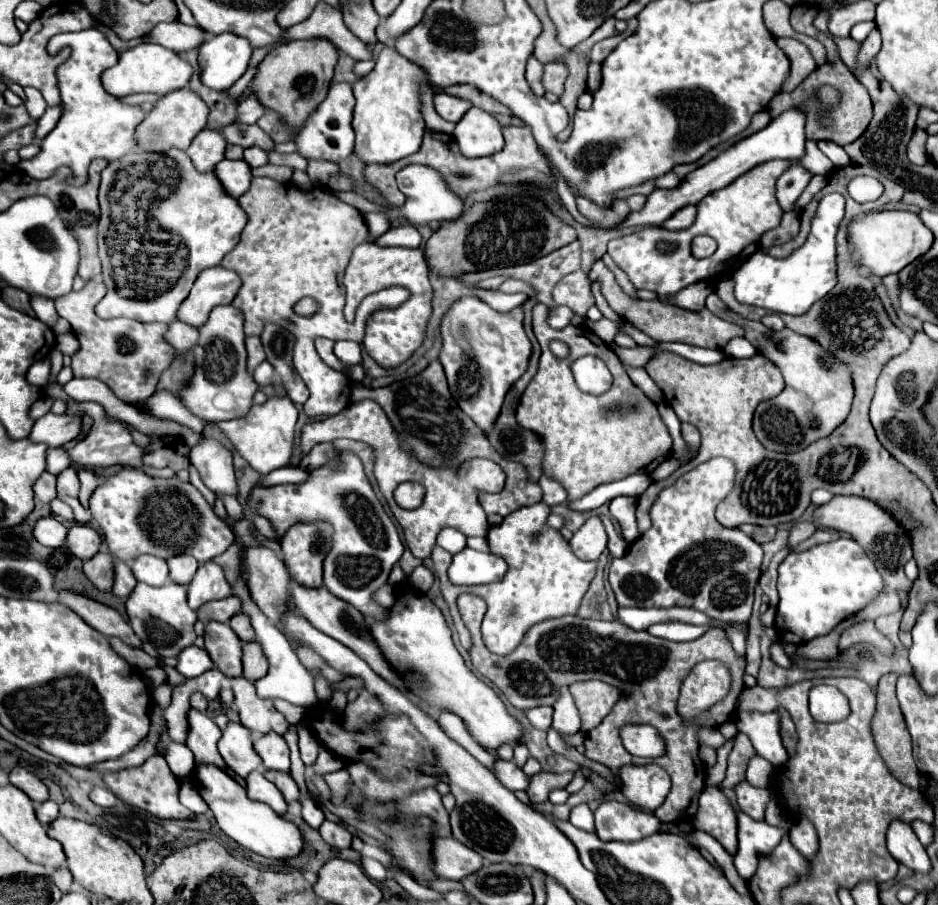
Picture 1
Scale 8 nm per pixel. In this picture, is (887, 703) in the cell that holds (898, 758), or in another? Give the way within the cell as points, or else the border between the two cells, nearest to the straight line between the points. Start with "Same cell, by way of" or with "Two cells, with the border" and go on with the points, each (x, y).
Same cell, by way of (892, 731)

